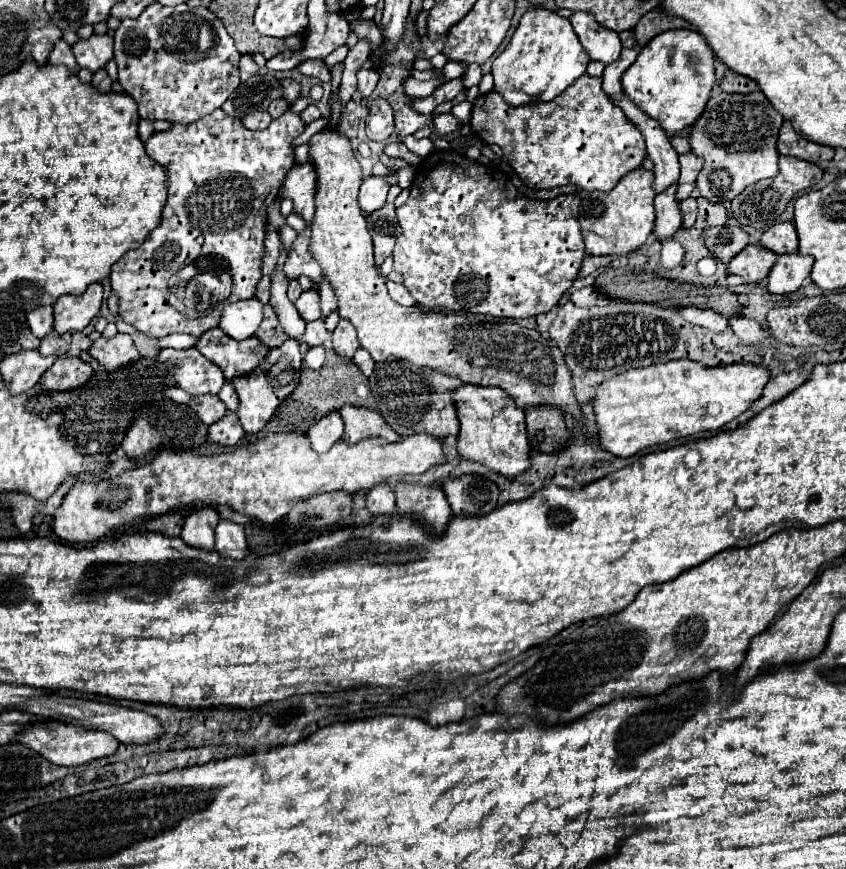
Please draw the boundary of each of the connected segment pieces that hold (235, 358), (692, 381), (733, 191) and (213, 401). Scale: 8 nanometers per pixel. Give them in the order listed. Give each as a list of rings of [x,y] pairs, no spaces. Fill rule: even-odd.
[[[212,328],[208,332],[204,332],[198,340],[196,346],[210,362],[214,362],[216,366],[220,366],[220,370],[224,372],[226,380],[232,382],[234,376],[242,376],[252,372],[258,366],[260,354],[262,358],[266,354],[266,350],[260,346],[258,338],[246,338],[242,342],[226,336],[220,328]]]
[[[686,358],[626,370],[606,378],[596,388],[594,414],[600,446],[618,458],[630,458],[654,444],[718,430],[746,412],[762,396],[768,380],[770,370],[766,366],[704,366]]]
[[[760,90],[750,94],[714,94],[688,136],[692,152],[704,158],[704,168],[696,182],[700,196],[710,202],[720,202],[722,198],[732,200],[746,186],[776,176],[780,158],[776,138],[782,122],[782,116]]]
[[[204,394],[202,398],[192,398],[192,408],[206,426],[214,424],[216,420],[220,420],[226,414],[226,406],[214,394]]]

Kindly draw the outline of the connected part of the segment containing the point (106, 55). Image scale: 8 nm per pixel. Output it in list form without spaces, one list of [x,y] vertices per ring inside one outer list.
[[[92,34],[86,40],[78,40],[72,46],[72,52],[76,56],[76,62],[80,68],[88,68],[92,72],[106,66],[106,62],[112,58],[112,36],[108,34]]]

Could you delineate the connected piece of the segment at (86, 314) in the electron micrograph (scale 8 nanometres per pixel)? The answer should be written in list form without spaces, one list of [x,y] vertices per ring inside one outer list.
[[[94,282],[82,296],[64,294],[54,304],[54,330],[58,334],[64,332],[80,332],[90,320],[100,312],[102,304],[102,284]]]

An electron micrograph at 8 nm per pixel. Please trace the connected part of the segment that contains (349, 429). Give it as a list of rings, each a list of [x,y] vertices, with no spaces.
[[[346,404],[342,410],[340,410],[342,418],[344,418],[344,440],[348,444],[354,444],[362,438],[368,438],[368,436],[380,436],[388,442],[396,442],[400,436],[386,424],[386,420],[382,420],[380,412],[376,410],[370,410],[370,408],[356,408],[356,406],[350,406]]]

